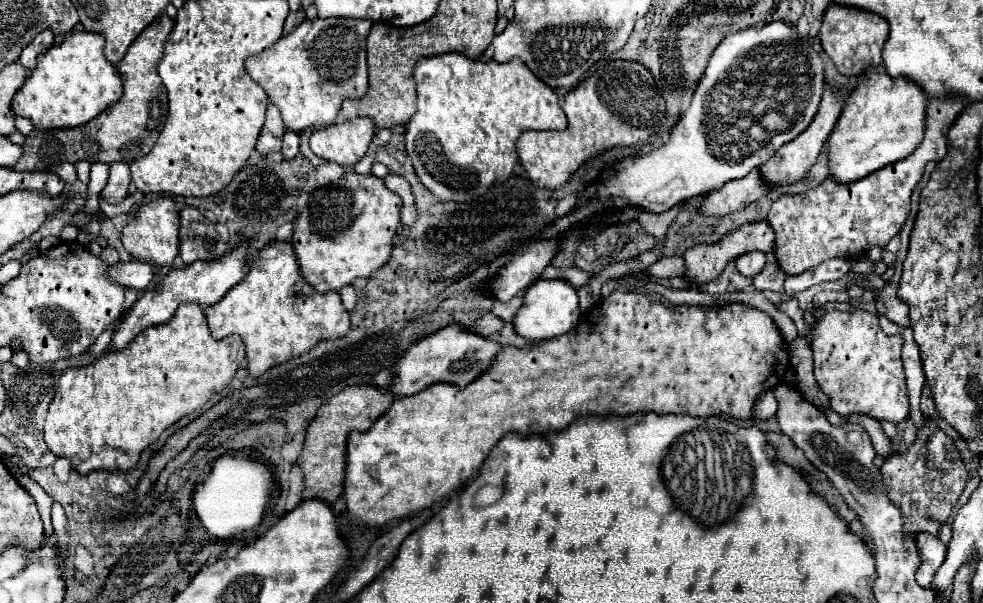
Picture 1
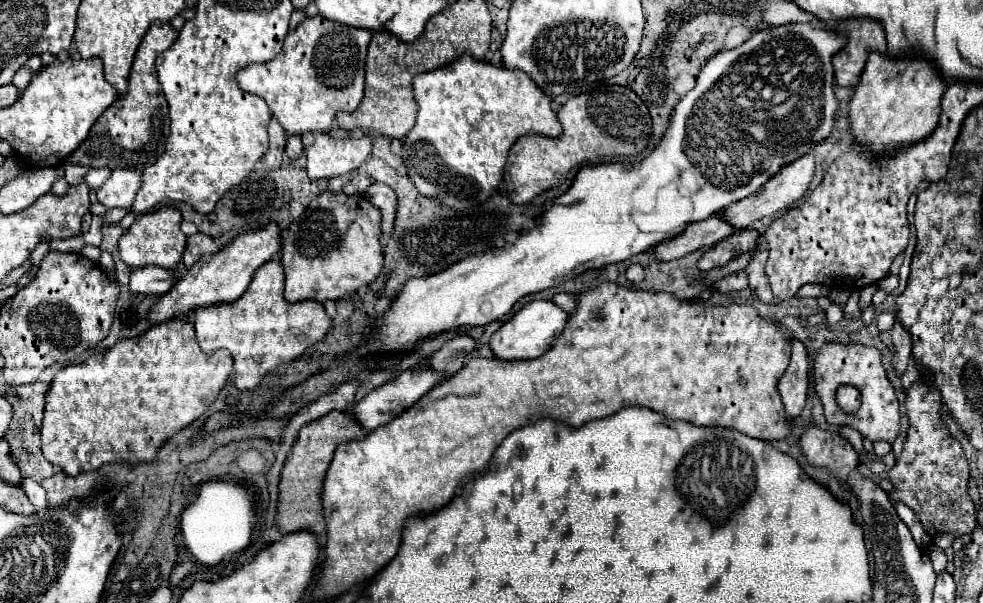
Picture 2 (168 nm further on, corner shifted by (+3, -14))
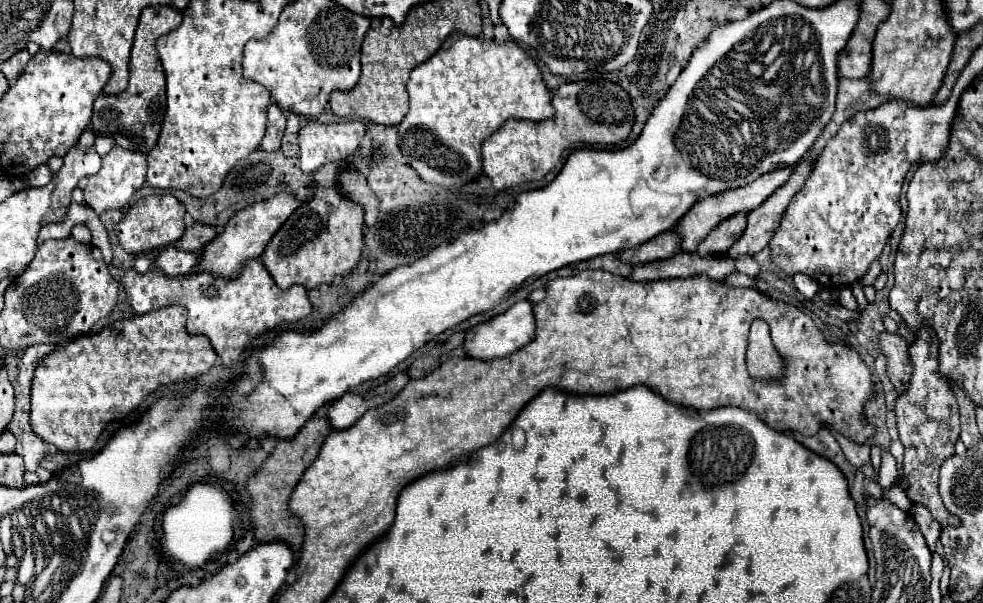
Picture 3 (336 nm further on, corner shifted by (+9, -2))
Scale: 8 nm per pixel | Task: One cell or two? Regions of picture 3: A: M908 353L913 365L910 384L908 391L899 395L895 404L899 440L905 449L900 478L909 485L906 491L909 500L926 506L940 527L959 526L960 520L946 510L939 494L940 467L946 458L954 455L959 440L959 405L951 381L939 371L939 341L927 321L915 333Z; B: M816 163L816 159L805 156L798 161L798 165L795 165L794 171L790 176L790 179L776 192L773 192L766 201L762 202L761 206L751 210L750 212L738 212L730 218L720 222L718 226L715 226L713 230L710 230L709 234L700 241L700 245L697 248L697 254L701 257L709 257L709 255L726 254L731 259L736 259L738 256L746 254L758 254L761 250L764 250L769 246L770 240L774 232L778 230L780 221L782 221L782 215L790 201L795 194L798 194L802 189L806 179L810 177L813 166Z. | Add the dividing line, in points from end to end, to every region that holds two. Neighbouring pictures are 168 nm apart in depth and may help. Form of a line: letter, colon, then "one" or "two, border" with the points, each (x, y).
A: one
B: two, border (747, 212), (743, 232), (726, 253)

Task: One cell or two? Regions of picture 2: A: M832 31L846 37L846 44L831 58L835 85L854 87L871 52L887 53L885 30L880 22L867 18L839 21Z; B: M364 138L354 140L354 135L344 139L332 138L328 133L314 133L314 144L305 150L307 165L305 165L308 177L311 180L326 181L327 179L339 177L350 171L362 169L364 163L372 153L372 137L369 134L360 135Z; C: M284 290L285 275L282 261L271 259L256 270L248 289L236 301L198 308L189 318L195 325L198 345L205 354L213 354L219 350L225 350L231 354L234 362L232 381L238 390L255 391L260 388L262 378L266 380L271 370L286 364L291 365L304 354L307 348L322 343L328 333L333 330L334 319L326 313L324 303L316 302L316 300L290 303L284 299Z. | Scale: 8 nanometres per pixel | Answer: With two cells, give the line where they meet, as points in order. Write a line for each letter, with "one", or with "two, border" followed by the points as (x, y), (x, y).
A: one
B: one
C: one

